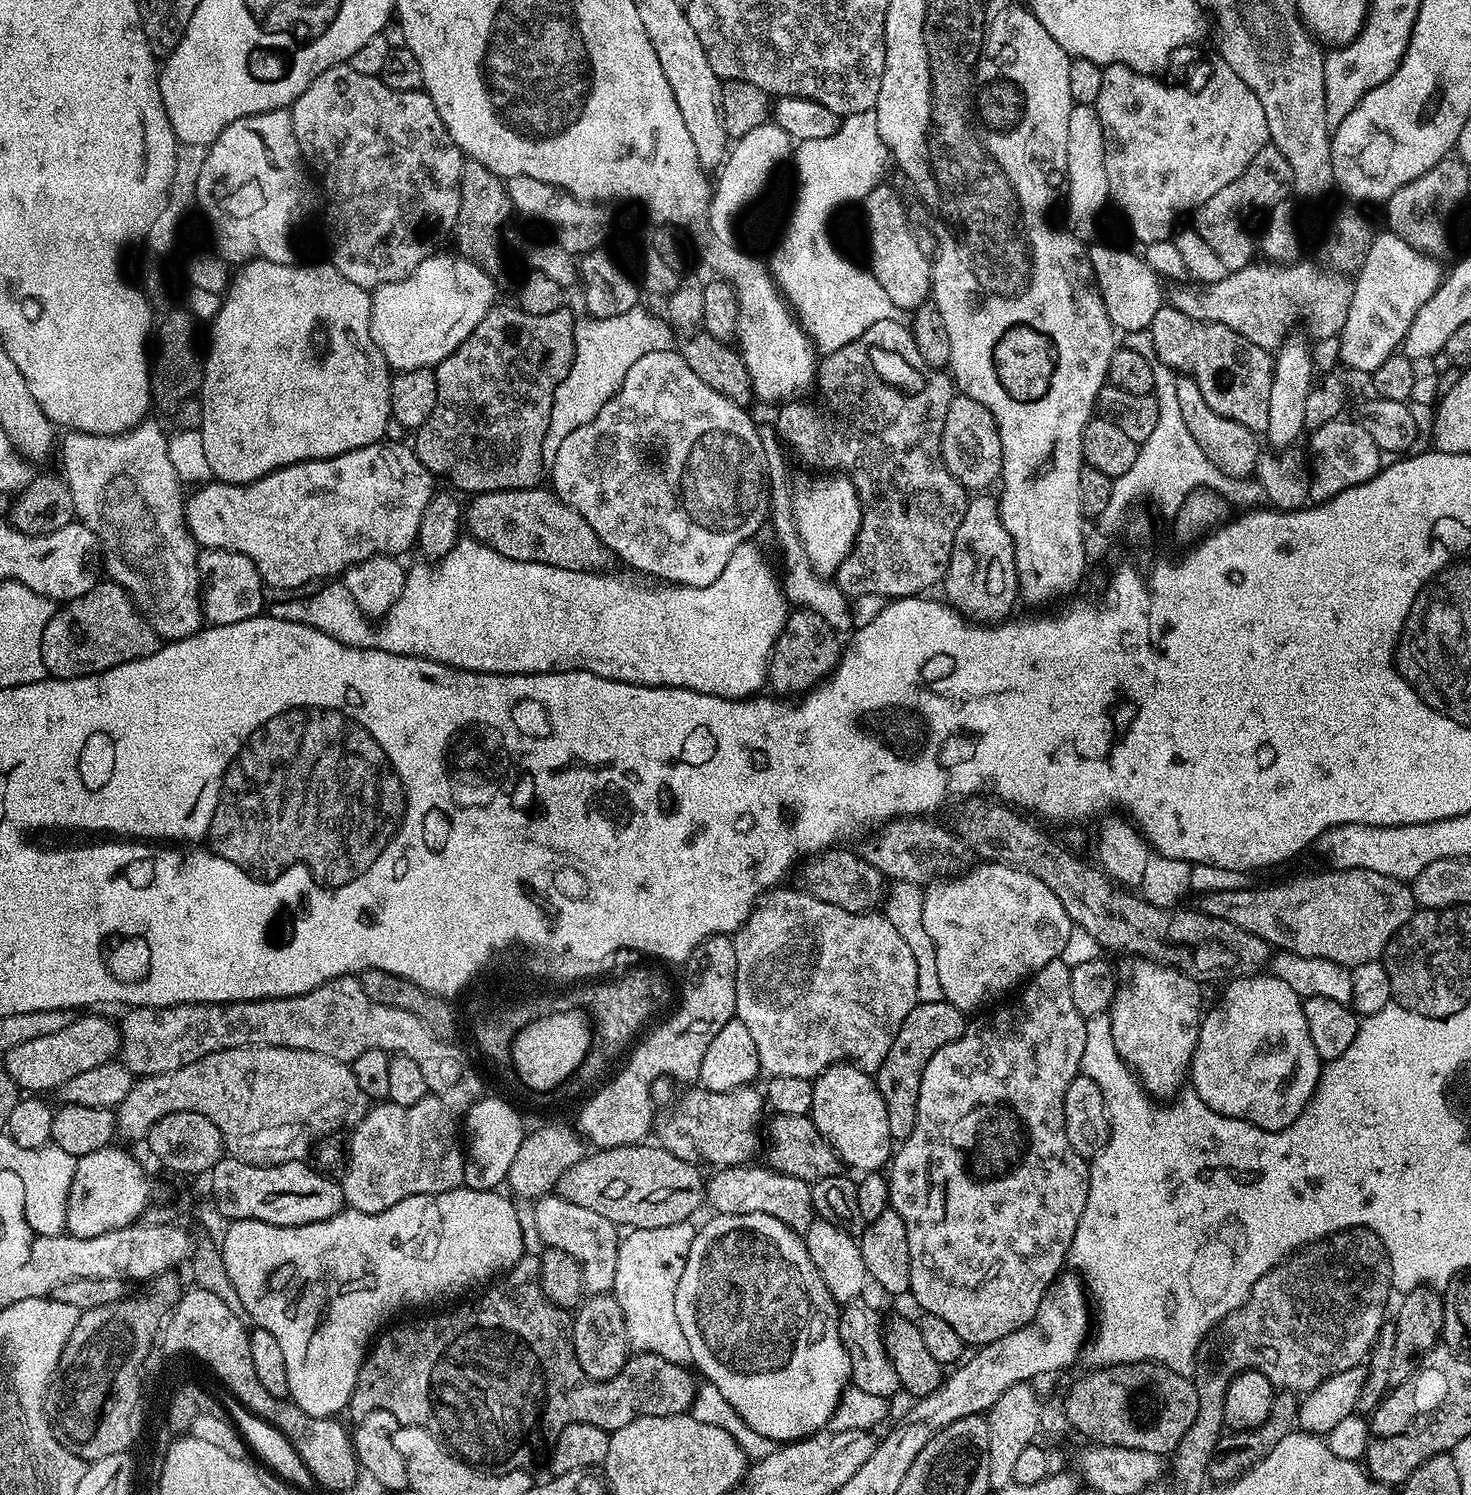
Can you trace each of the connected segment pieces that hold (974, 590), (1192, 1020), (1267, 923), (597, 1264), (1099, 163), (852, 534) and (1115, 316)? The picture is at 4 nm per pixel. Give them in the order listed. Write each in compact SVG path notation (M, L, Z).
M976 494L969 499L966 514L962 514L962 522L954 534L950 566L942 581L943 599L960 615L981 624L1009 619L1020 590L1014 542L1006 532L1006 526L1002 526L999 499L995 495L988 495L992 494Z
M1132 958L1127 962L1129 963L1128 969L1122 972L1122 979L1119 981L1110 1009L1110 1026L1114 1034L1114 1046L1129 1068L1135 1072L1136 1079L1150 1096L1154 1098L1175 1097L1189 1079L1192 1055L1198 1042L1202 1019L1201 985L1191 980L1184 972L1155 960Z
M1374 870L1327 871L1286 880L1270 888L1249 886L1233 892L1206 893L1199 897L1198 908L1262 938L1276 950L1326 958L1351 969L1362 962L1380 960L1388 943L1417 911L1411 887L1386 874L1374 874Z
M558 1195L541 1196L535 1201L532 1220L536 1223L536 1232L540 1235L541 1245L557 1248L580 1264L580 1273L584 1279L584 1292L588 1294L611 1293L613 1291L615 1263L618 1259L621 1237L616 1236L617 1225L612 1224L602 1214L586 1210L586 1206L574 1206Z
M1073 104L1070 110L1070 134L1066 146L1068 155L1067 195L1076 199L1076 208L1068 212L1072 219L1071 227L1092 228L1096 224L1096 215L1109 203L1108 179L1106 178L1106 154L1104 153L1104 135L1102 122L1095 107L1090 104Z
M847 475L820 476L817 480L808 480L799 489L792 493L793 518L800 535L802 546L805 547L806 555L810 558L810 564L818 575L825 578L835 577L836 568L842 566L842 562L850 554L850 550L856 545L856 535L860 533L863 507L860 502L860 495Z
M1096 244L1088 248L1088 257L1092 272L1096 276L1096 287L1110 314L1113 328L1121 333L1151 329L1154 314L1162 306L1160 300L1161 277L1144 261L1143 255L1127 252L1124 248L1115 248L1112 244Z

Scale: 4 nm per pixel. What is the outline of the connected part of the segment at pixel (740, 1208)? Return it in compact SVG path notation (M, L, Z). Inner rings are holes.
M724 1166L706 1180L706 1204L712 1207L713 1213L725 1216L726 1214L770 1214L776 1216L788 1228L801 1234L807 1232L814 1219L811 1192L812 1184L807 1180L799 1180L781 1172L773 1172L767 1166L752 1168L753 1166Z

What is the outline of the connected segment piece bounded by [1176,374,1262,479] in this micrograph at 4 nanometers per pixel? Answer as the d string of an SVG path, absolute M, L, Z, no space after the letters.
M1187 374L1176 378L1177 400L1183 413L1183 421L1190 430L1198 445L1205 451L1206 457L1214 465L1218 466L1224 474L1234 478L1246 479L1255 473L1257 464L1260 463L1262 449L1258 441L1257 433L1252 432L1246 426L1210 410L1203 398L1198 384Z

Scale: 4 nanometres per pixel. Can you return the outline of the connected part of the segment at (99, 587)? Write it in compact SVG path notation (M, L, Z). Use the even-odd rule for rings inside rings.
M101 579L82 598L57 607L42 630L42 662L49 677L69 680L89 676L146 658L162 647L156 631L142 618L128 592L113 580Z

